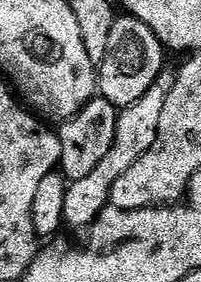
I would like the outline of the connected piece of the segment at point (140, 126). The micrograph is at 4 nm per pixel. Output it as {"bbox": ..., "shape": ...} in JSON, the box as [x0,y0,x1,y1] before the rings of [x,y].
{"bbox":[63,68,175,230],"shape":[[[164,68],[159,78],[153,83],[153,87],[149,87],[149,91],[145,91],[145,95],[137,99],[137,103],[124,105],[118,110],[116,133],[101,163],[98,163],[85,178],[75,177],[67,186],[63,220],[68,226],[72,225],[75,229],[83,230],[90,227],[103,214],[103,210],[108,208],[113,183],[117,183],[117,179],[121,179],[121,175],[125,175],[125,171],[129,171],[129,167],[133,167],[133,163],[137,163],[137,159],[141,159],[145,151],[154,147],[161,123],[161,111],[165,111],[165,99],[169,97],[175,75],[174,68]]]}

